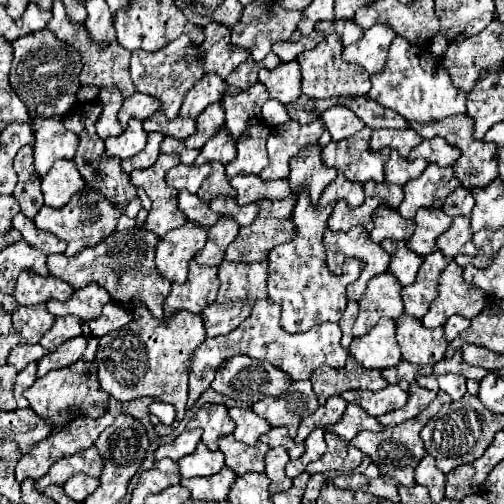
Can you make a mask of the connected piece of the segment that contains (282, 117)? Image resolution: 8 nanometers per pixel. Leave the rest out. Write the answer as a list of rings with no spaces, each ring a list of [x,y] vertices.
[[[268,100],[262,108],[262,118],[268,126],[278,126],[278,124],[284,124],[286,120],[290,120],[284,104],[276,102],[276,100]]]

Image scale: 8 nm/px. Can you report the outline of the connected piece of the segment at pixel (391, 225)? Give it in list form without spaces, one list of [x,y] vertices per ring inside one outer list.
[[[380,204],[376,212],[372,214],[374,230],[370,232],[374,242],[382,242],[386,238],[392,240],[408,240],[414,232],[414,222],[408,222],[406,218],[400,218],[398,210],[388,210],[388,206]]]

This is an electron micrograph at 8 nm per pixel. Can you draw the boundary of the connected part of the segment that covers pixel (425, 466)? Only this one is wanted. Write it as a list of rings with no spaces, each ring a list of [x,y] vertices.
[[[426,454],[426,458],[418,464],[416,482],[428,488],[434,502],[440,502],[444,498],[444,474],[434,466],[434,458],[430,454]]]

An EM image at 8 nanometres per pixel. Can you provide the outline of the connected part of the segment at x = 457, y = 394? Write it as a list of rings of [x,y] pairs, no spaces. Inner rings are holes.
[[[444,374],[438,380],[440,380],[440,388],[452,400],[460,400],[466,394],[466,378],[462,374]]]

